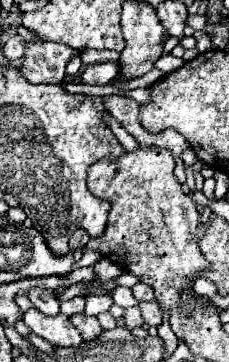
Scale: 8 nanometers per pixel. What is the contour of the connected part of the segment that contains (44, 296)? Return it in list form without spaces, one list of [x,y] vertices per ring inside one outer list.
[[[33,288],[33,290],[29,290],[29,300],[39,312],[43,312],[47,316],[57,316],[59,314],[59,302],[55,300],[55,292],[53,290]]]

